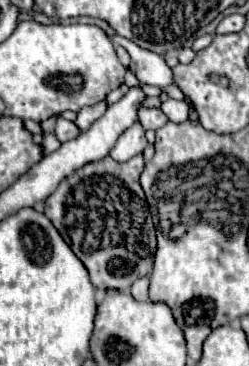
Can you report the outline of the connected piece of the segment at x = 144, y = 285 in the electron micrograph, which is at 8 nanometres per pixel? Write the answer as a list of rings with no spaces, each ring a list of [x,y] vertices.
[[[142,277],[132,285],[132,297],[136,301],[146,301],[148,299],[148,279]]]

